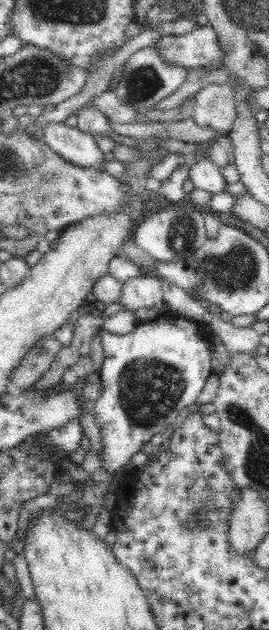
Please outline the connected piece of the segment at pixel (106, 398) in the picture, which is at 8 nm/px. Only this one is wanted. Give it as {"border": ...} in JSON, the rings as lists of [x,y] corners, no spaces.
{"border":[[[159,315],[149,321],[138,322],[128,334],[112,334],[104,330],[103,359],[100,363],[100,381],[102,390],[92,402],[96,411],[95,422],[102,435],[103,468],[114,472],[126,471],[130,458],[142,451],[145,444],[156,434],[164,434],[167,428],[175,428],[187,409],[196,403],[199,394],[206,385],[206,380],[213,374],[211,336],[199,323],[182,316]]]}

